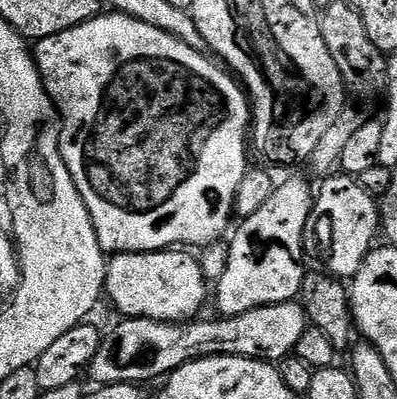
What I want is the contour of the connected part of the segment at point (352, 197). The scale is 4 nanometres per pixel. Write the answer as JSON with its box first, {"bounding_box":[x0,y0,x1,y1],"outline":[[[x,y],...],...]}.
{"bounding_box":[313,173,380,281],"outline":[[[330,173],[323,179],[326,180],[322,188],[316,191],[313,218],[330,222],[329,273],[341,281],[350,281],[356,273],[360,273],[360,265],[375,246],[374,238],[380,235],[380,203],[353,175]]]}

